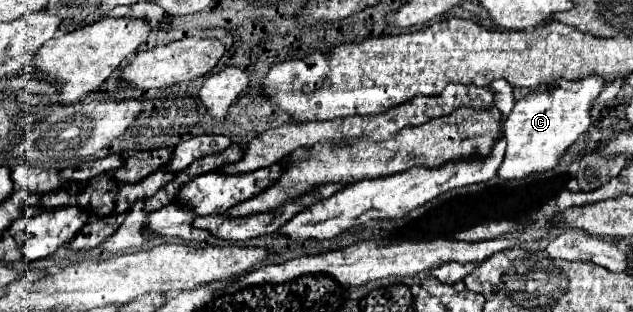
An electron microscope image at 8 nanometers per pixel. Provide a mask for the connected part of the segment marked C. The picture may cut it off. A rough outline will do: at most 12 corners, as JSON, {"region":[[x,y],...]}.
{"region":[[558,80],[514,104],[500,180],[558,166],[604,82]]}

